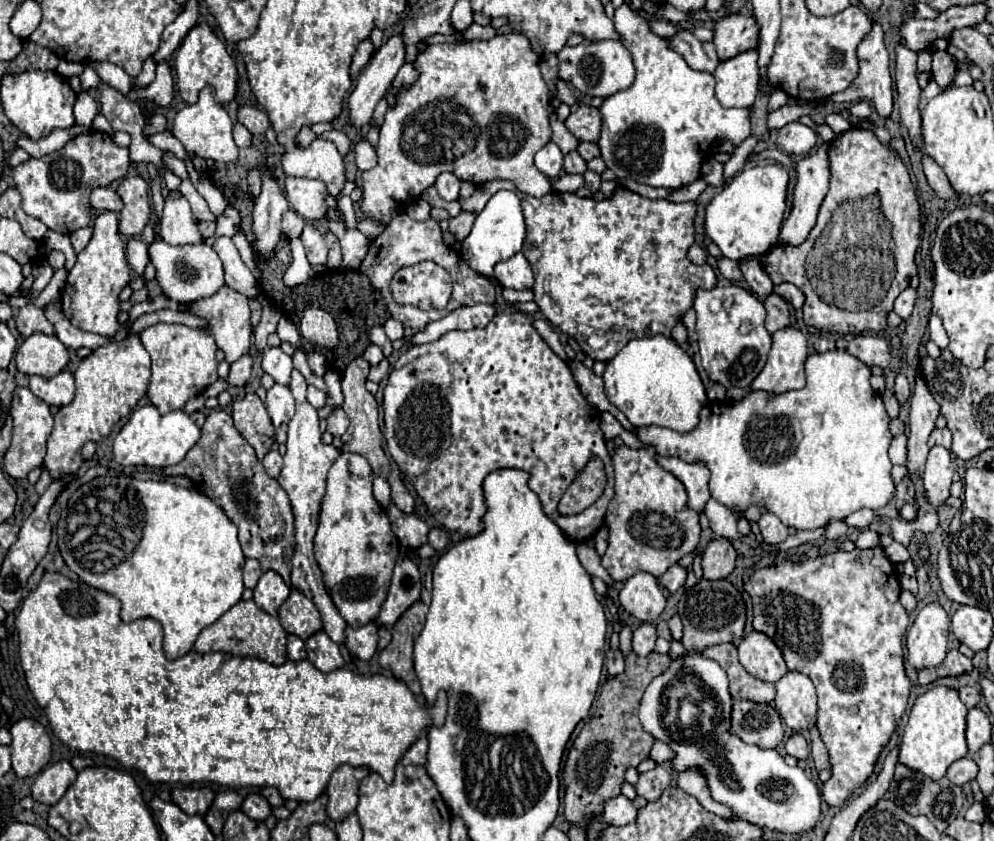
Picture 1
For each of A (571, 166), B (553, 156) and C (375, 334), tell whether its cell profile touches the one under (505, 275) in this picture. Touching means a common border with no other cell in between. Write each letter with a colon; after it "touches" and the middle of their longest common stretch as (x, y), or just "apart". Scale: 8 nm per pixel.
A: apart
B: apart
C: apart

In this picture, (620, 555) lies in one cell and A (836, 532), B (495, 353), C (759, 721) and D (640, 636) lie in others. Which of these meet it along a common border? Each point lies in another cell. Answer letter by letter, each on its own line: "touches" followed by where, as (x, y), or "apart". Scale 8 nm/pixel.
A: apart
B: touches (613, 488)
C: apart
D: apart

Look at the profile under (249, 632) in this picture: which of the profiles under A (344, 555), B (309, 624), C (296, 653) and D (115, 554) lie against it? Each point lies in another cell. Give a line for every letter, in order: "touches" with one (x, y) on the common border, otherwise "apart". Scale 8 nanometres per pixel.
A: apart
B: touches (282, 626)
C: touches (285, 647)
D: touches (215, 621)

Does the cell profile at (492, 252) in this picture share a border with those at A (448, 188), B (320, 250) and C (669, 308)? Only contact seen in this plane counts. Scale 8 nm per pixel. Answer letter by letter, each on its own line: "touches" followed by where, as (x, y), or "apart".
A: apart
B: apart
C: touches (520, 207)

